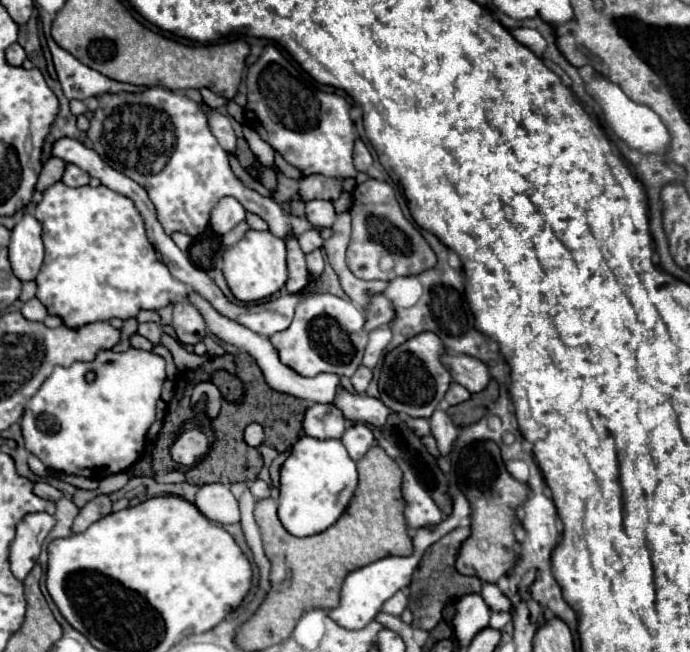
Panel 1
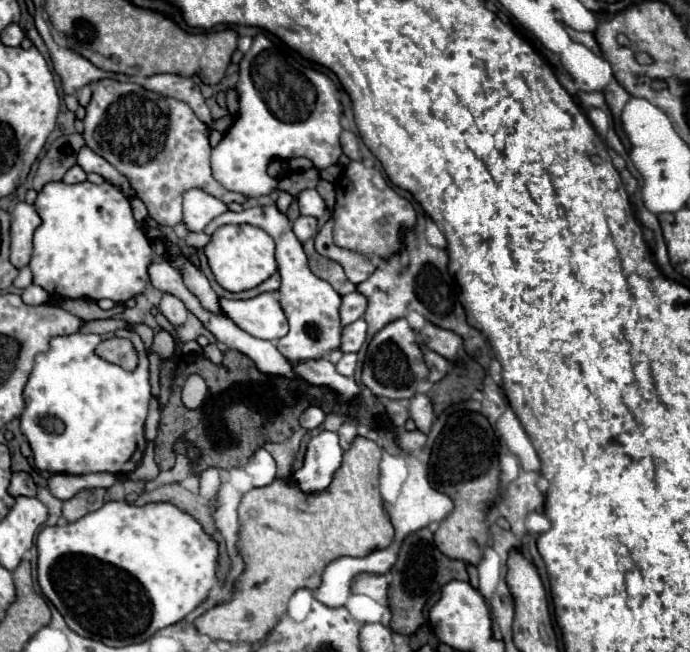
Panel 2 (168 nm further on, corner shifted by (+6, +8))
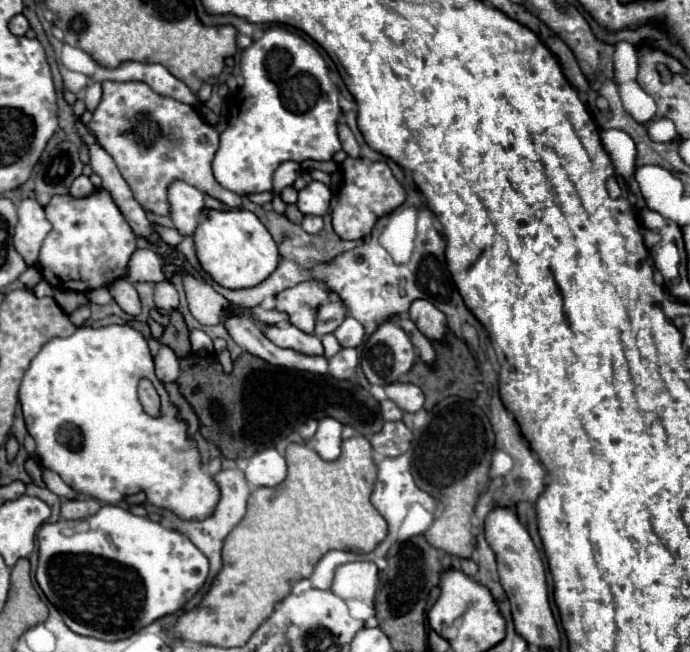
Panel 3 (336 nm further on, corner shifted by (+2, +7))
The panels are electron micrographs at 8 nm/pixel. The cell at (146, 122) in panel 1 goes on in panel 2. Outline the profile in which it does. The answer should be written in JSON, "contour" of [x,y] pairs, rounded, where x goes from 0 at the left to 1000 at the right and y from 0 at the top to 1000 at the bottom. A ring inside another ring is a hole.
{"contour":[[[146,121],[146,124],[132,127],[135,149],[132,149],[132,158],[126,161],[126,176],[120,183],[123,189],[120,210],[129,229],[152,241],[164,256],[175,259],[175,265],[181,265],[181,271],[187,271],[193,284],[199,284],[199,296],[204,296],[204,305],[210,308],[222,339],[228,339],[230,345],[242,345],[242,348],[254,348],[257,342],[262,342],[265,327],[259,327],[259,305],[265,302],[268,293],[283,290],[283,287],[294,290],[297,296],[309,302],[320,302],[320,308],[326,311],[355,308],[355,299],[329,293],[309,271],[306,250],[303,250],[303,241],[306,241],[303,195],[297,195],[297,189],[286,183],[286,176],[277,170],[274,161],[251,149],[230,146],[225,140],[213,140],[210,133],[199,127],[175,127],[175,124],[161,127],[161,124],[164,121]]]}

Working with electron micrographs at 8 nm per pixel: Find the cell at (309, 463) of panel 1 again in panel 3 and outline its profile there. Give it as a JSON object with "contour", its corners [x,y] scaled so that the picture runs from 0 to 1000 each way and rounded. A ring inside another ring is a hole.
{"contour":[[[486,641],[462,644],[462,656],[454,669],[454,690],[468,706],[488,706],[494,696],[494,660],[497,650]]]}

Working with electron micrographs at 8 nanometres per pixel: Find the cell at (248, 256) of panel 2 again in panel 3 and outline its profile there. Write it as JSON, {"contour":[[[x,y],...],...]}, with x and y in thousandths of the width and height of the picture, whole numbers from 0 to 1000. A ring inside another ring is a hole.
{"contour":[[[300,322],[300,334],[280,356],[291,411],[323,442],[355,442],[381,433],[404,402],[404,383],[387,350],[361,322]]]}

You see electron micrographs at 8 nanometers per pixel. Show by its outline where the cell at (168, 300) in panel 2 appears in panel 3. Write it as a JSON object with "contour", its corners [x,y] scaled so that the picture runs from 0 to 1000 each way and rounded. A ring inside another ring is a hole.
{"contour":[[[236,429],[236,433],[225,436],[222,457],[225,457],[225,469],[239,475],[239,479],[248,479],[259,469],[259,451],[245,429]]]}

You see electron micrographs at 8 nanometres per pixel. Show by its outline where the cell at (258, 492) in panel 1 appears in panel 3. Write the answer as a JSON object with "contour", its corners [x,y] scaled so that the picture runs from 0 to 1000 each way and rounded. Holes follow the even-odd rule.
{"contour":[[[384,687],[361,702],[355,730],[367,745],[401,745],[416,730],[413,702],[399,687]]]}

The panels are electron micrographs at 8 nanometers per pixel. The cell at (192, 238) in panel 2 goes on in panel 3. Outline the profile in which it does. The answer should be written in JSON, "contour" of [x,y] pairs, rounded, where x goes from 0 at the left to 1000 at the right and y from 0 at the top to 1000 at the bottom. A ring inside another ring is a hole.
{"contour":[[[222,344],[222,353],[225,353],[242,374],[248,374],[248,377],[257,377],[257,374],[265,368],[265,362],[262,362],[254,350],[239,350],[239,347],[230,347],[230,344]]]}

